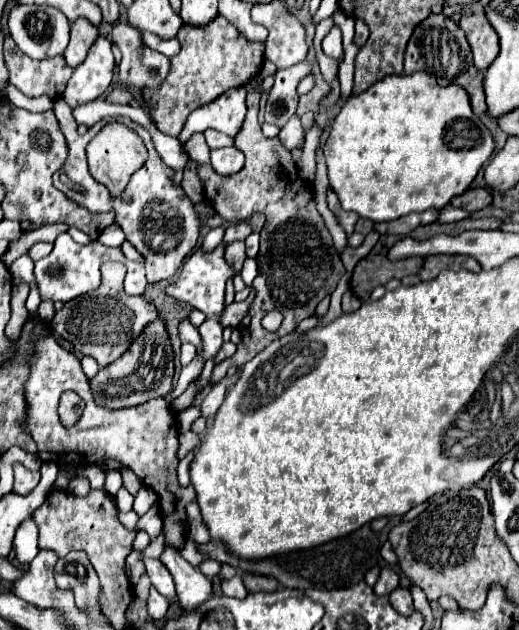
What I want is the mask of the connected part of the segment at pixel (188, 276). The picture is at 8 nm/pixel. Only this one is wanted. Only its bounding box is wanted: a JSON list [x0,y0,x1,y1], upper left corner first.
[166,245,234,401]

